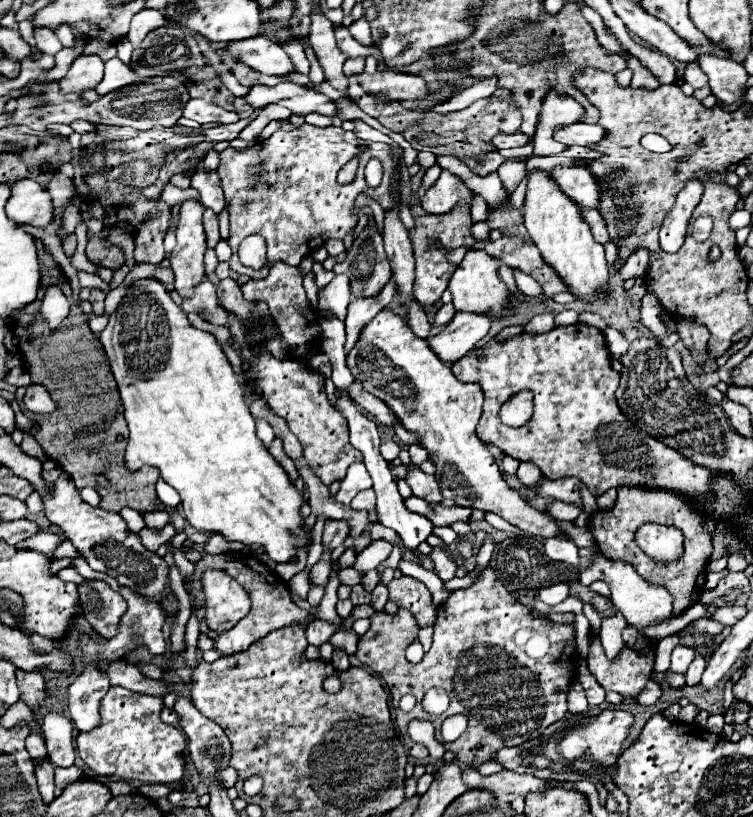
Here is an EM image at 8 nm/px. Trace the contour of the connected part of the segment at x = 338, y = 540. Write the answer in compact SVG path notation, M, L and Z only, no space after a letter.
M327 520L325 532L323 532L323 546L325 548L337 548L343 544L343 540L349 536L351 526L345 520Z

